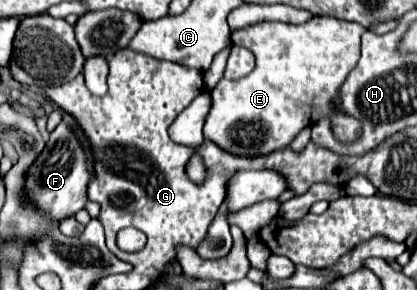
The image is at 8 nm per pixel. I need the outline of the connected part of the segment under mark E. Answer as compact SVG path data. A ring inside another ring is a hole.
M313 16L303 24L285 24L285 22L257 22L235 30L231 34L233 44L245 46L251 52L257 52L257 64L251 74L241 80L219 80L211 90L211 112L205 120L203 134L213 140L217 146L231 154L241 156L261 156L273 150L285 148L305 126L317 122L323 114L331 112L331 100L337 96L339 86L347 74L355 68L359 60L359 44L365 28L357 22L337 20L329 16Z

